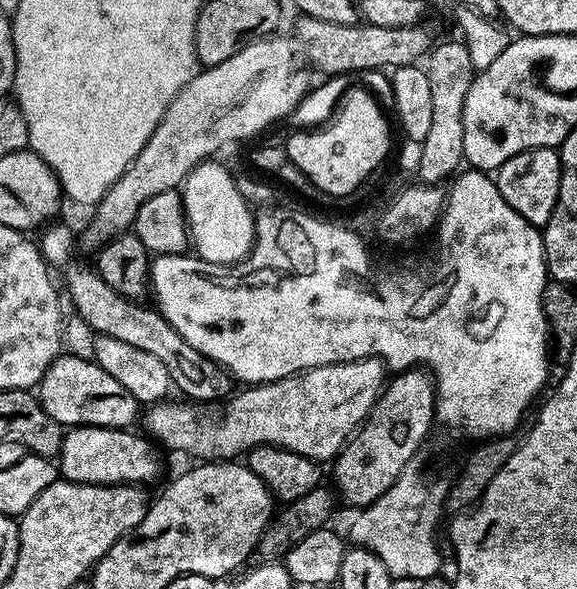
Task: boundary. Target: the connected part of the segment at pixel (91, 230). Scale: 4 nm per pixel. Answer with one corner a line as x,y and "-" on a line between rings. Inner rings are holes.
272,34
264,39
255,40
252,44
246,44
244,48
237,50
237,54
225,58
225,62
196,71
195,77
176,94
171,105
165,110
157,130
153,130
141,154
133,158
133,162
124,170
121,178
117,178
117,182
113,182
113,186
109,186
107,193
99,199
99,203
94,205
95,217
88,222
83,236
81,232
82,247
84,244
87,248
98,250
114,236
120,236
122,232
128,231
135,223
137,210
145,206
145,202
149,202
153,194
176,191
197,165
214,157
211,155
222,144
231,144
234,140
247,140
250,136
257,135
262,128
269,127
274,120
279,120
282,116
283,119
290,117
291,111
307,95
309,83
307,84
306,78
299,73
299,68
295,65
296,45
291,45
285,37
279,35

